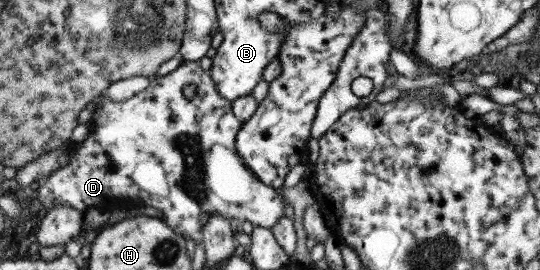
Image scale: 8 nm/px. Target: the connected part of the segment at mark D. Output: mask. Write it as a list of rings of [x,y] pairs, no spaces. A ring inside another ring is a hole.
[[[182,60],[174,71],[164,77],[155,77],[145,89],[126,100],[110,102],[104,100],[102,94],[89,106],[94,113],[88,121],[88,136],[80,144],[69,146],[66,165],[51,173],[35,189],[38,201],[46,211],[56,204],[68,204],[81,213],[88,208],[111,212],[134,205],[150,205],[162,211],[164,216],[160,219],[174,233],[188,235],[195,244],[202,239],[198,224],[200,213],[219,215],[238,224],[249,221],[252,226],[264,228],[271,228],[284,216],[282,200],[274,188],[256,178],[234,149],[241,123],[231,112],[231,102],[218,95],[209,73],[200,69],[196,62]],[[192,84],[194,95],[192,99],[186,99],[182,94],[182,85]]]

